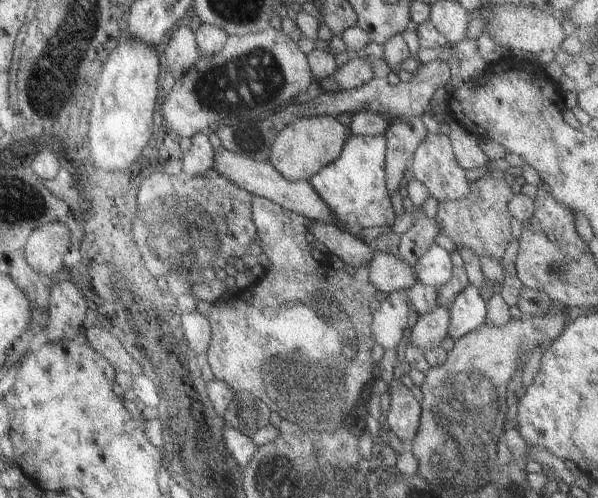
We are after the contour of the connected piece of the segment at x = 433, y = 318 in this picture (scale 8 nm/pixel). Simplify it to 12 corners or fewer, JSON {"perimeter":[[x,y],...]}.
{"perimeter":[[449,310],[418,315],[408,343],[435,349],[447,337]]}

